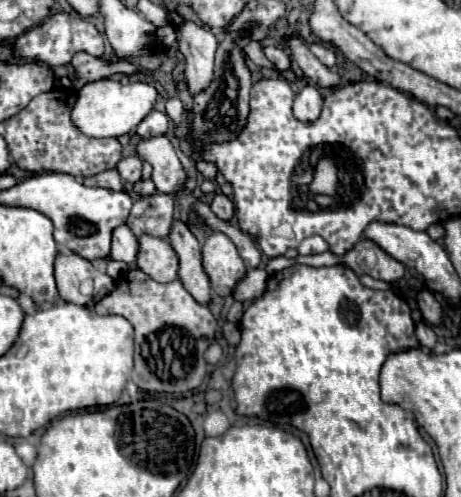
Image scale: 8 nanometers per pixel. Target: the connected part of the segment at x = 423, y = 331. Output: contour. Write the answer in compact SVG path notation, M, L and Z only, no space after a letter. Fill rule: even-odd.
M418 323L418 325L416 325L416 335L418 335L420 343L422 343L424 347L428 347L428 349L434 349L436 343L438 343L436 333L434 333L434 331L430 329L430 325L426 325L426 323Z

